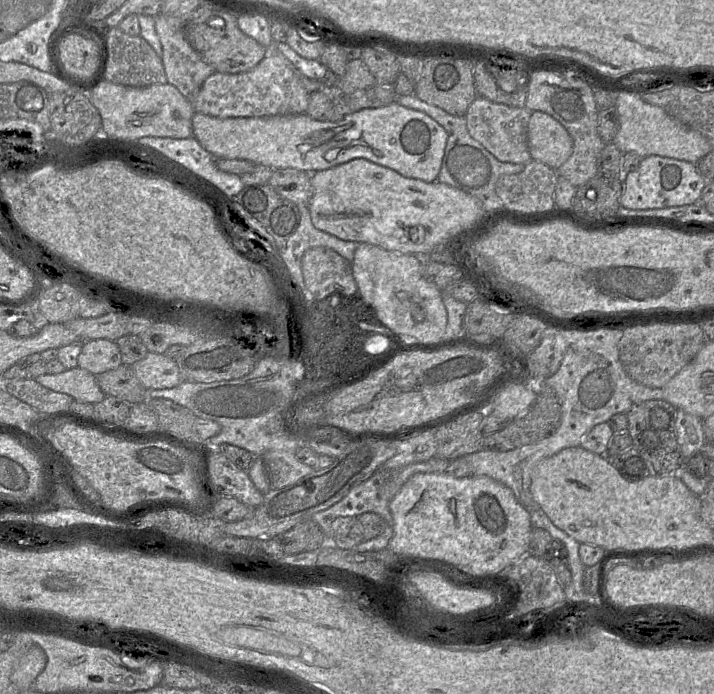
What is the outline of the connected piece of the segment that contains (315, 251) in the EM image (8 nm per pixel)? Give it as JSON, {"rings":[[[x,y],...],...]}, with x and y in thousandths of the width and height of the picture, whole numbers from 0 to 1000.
{"rings":[[[438,356],[423,370],[426,406],[440,431],[452,432],[466,422],[494,427],[501,422],[492,379],[459,356]]]}

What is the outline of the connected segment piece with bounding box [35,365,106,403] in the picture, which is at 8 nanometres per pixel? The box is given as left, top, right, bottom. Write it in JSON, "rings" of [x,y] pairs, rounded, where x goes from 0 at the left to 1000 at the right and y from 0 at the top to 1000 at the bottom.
{"rings":[[[112,527],[94,530],[78,539],[59,539],[49,545],[57,555],[101,571],[112,579],[137,581],[147,573],[134,540]]]}

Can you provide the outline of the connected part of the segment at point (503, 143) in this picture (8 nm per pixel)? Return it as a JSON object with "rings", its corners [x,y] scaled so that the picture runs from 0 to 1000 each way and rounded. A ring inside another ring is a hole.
{"rings":[[[668,138],[651,170],[657,193],[699,232],[735,238],[745,231],[739,215],[739,177],[745,161],[737,154],[714,154]]]}

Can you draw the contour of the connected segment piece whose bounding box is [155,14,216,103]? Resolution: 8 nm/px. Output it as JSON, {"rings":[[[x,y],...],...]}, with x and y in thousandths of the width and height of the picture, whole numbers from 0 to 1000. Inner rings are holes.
{"rings":[[[223,20],[217,23],[217,42],[228,69],[227,89],[235,120],[245,124],[270,148],[286,117],[303,104],[301,98],[287,89],[266,65],[259,52],[259,36],[252,27]]]}

